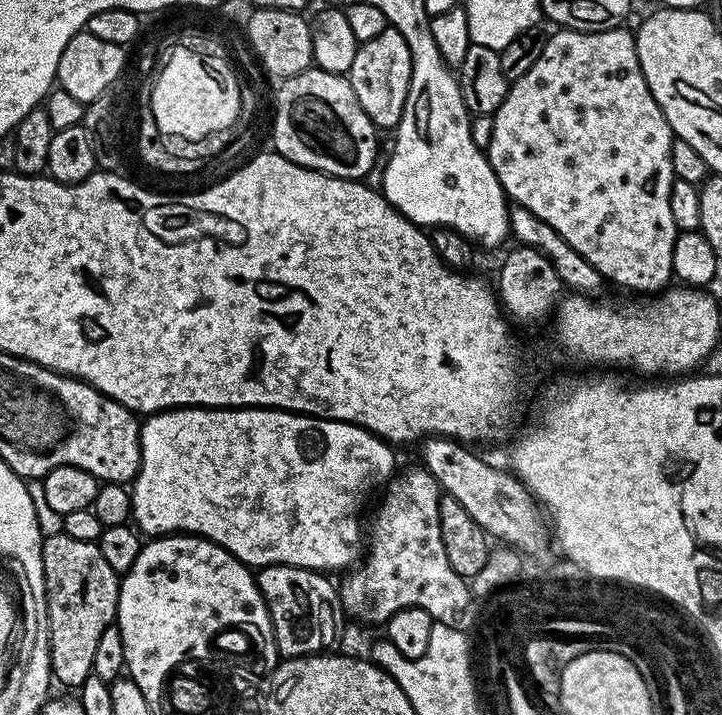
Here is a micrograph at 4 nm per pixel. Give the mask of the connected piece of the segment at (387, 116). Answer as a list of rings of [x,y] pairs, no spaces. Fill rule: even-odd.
[[[388,27],[378,34],[378,38],[370,38],[370,42],[359,45],[354,55],[353,65],[346,73],[352,83],[354,98],[362,106],[362,110],[376,125],[377,129],[395,130],[406,106],[406,98],[410,90],[412,77],[412,59],[410,46],[406,46],[406,38],[397,28]]]

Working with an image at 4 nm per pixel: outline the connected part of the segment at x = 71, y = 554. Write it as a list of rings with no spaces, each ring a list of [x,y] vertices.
[[[65,534],[58,536],[43,537],[44,545],[42,546],[42,583],[45,586],[45,594],[48,599],[49,612],[49,630],[50,630],[50,654],[52,655],[52,675],[55,683],[58,685],[65,684],[66,687],[72,690],[79,690],[86,682],[86,678],[92,675],[92,667],[94,666],[94,650],[98,650],[98,638],[102,638],[102,634],[107,628],[113,627],[116,618],[116,603],[120,601],[120,580],[114,570],[110,568],[109,563],[102,556],[102,550],[98,544],[86,540],[72,538]]]

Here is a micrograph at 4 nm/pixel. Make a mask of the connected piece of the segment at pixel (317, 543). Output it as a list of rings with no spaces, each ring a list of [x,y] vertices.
[[[169,408],[167,412],[153,412],[140,425],[140,472],[136,475],[135,480],[130,485],[132,493],[132,515],[135,527],[141,533],[149,532],[149,537],[155,538],[165,534],[191,534],[193,536],[203,536],[206,540],[213,540],[218,546],[222,546],[226,550],[230,550],[230,554],[234,554],[234,558],[238,558],[244,564],[253,570],[259,570],[270,566],[271,564],[289,564],[290,566],[298,566],[299,568],[313,568],[315,572],[323,572],[325,574],[333,574],[339,568],[343,570],[351,569],[353,566],[359,565],[362,560],[360,551],[366,548],[366,532],[360,529],[360,520],[356,515],[360,512],[360,503],[367,498],[368,492],[372,492],[376,487],[387,485],[392,479],[396,468],[396,456],[393,445],[386,440],[381,440],[379,436],[375,436],[372,432],[366,432],[360,429],[357,424],[347,424],[341,420],[330,420],[321,422],[317,417],[297,414],[295,412],[286,412],[279,408]]]

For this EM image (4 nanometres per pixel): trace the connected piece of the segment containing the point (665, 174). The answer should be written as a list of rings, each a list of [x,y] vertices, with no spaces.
[[[621,26],[611,28],[605,32],[579,32],[578,30],[556,30],[548,36],[546,46],[542,49],[542,55],[538,57],[538,62],[534,62],[534,66],[530,66],[530,70],[526,70],[526,74],[522,74],[522,78],[511,81],[506,98],[502,102],[502,106],[498,106],[498,110],[492,116],[493,133],[490,135],[490,142],[486,149],[486,155],[490,166],[494,170],[494,174],[498,174],[498,182],[504,188],[504,195],[508,197],[512,204],[521,204],[526,210],[530,210],[530,214],[534,214],[538,218],[542,218],[542,222],[546,222],[546,226],[554,226],[556,233],[562,237],[570,246],[574,246],[574,250],[578,250],[578,254],[582,254],[582,258],[586,258],[586,262],[590,262],[590,266],[594,266],[604,275],[605,281],[621,284],[624,288],[633,288],[636,292],[648,292],[644,294],[656,294],[661,290],[667,289],[673,283],[672,263],[674,262],[674,242],[677,238],[676,227],[674,226],[674,218],[670,215],[670,190],[672,189],[673,175],[670,166],[670,154],[672,153],[672,141],[674,133],[672,128],[666,122],[666,114],[662,114],[662,110],[658,106],[658,102],[654,98],[654,94],[650,94],[650,86],[646,82],[646,78],[642,74],[642,66],[638,62],[638,50],[636,49],[636,37],[631,31],[627,32],[627,27]]]

